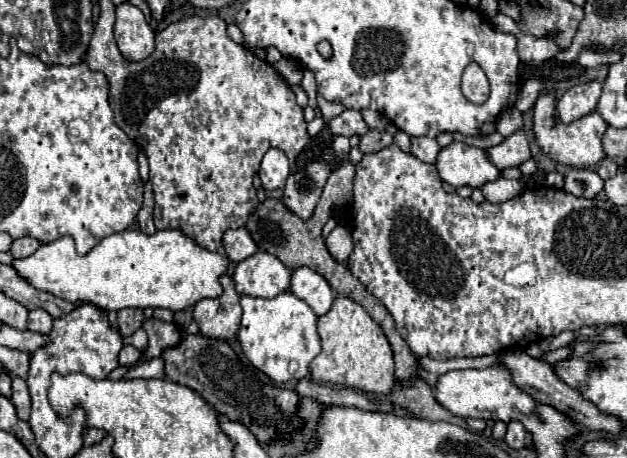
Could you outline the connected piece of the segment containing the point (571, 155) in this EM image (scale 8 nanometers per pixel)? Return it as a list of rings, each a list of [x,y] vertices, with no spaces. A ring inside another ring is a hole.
[[[553,91],[539,95],[535,101],[535,107],[533,107],[535,143],[539,145],[543,155],[547,155],[549,159],[555,159],[557,163],[563,163],[569,167],[581,167],[581,169],[597,165],[597,161],[601,161],[605,157],[605,153],[601,149],[601,135],[605,133],[605,129],[607,129],[607,123],[601,119],[601,115],[597,111],[591,111],[589,115],[575,119],[571,123],[563,123],[559,119],[559,113],[555,107]]]

